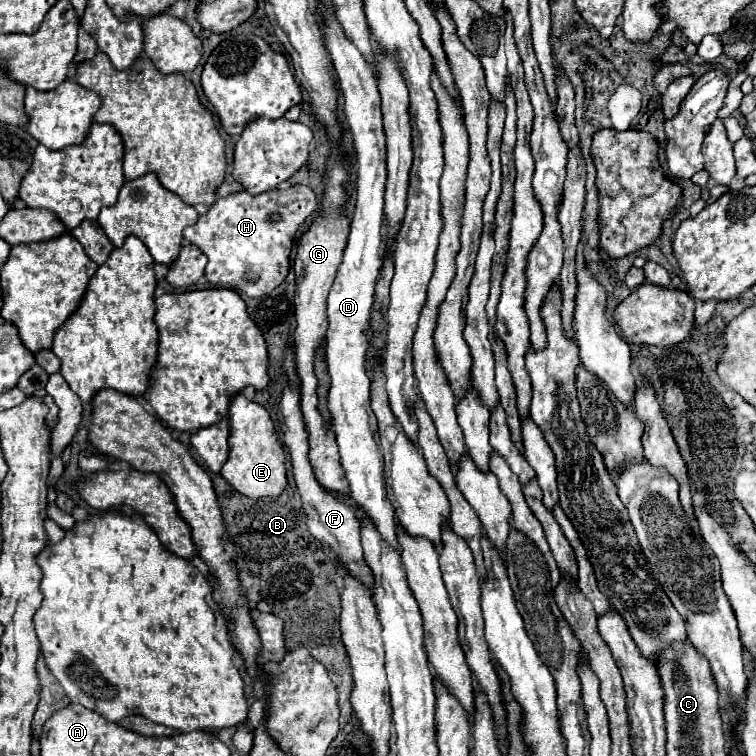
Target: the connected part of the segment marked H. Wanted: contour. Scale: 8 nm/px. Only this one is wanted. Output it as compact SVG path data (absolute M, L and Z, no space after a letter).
M290 186L288 190L270 190L258 196L240 190L228 194L226 198L216 198L216 202L208 208L208 212L202 214L194 226L188 226L184 230L184 240L194 244L208 256L208 266L204 270L204 276L208 278L210 284L232 288L250 298L258 298L272 292L286 278L296 232L316 208L318 208L316 194L308 186Z

